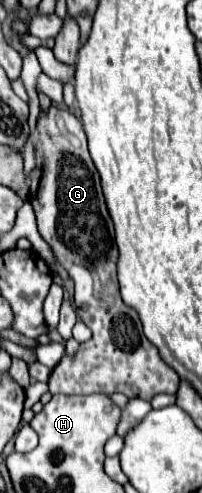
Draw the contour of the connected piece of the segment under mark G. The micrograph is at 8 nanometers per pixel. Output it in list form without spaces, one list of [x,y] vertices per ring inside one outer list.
[[[55,105],[49,111],[39,111],[37,117],[37,143],[35,143],[35,167],[29,173],[31,181],[31,195],[29,203],[33,205],[37,227],[41,237],[51,245],[59,265],[71,275],[75,281],[75,295],[73,303],[77,309],[79,319],[91,329],[93,337],[87,343],[81,343],[75,355],[65,355],[59,365],[53,369],[49,379],[51,395],[91,395],[91,393],[125,393],[127,397],[139,399],[153,399],[153,395],[167,393],[175,395],[179,387],[179,375],[171,371],[169,365],[161,359],[157,347],[145,339],[141,331],[141,319],[133,307],[127,307],[119,293],[117,283],[117,243],[113,239],[113,221],[109,219],[107,203],[103,197],[99,173],[93,165],[93,159],[87,149],[87,137],[83,131],[81,121],[67,109],[59,109]]]

